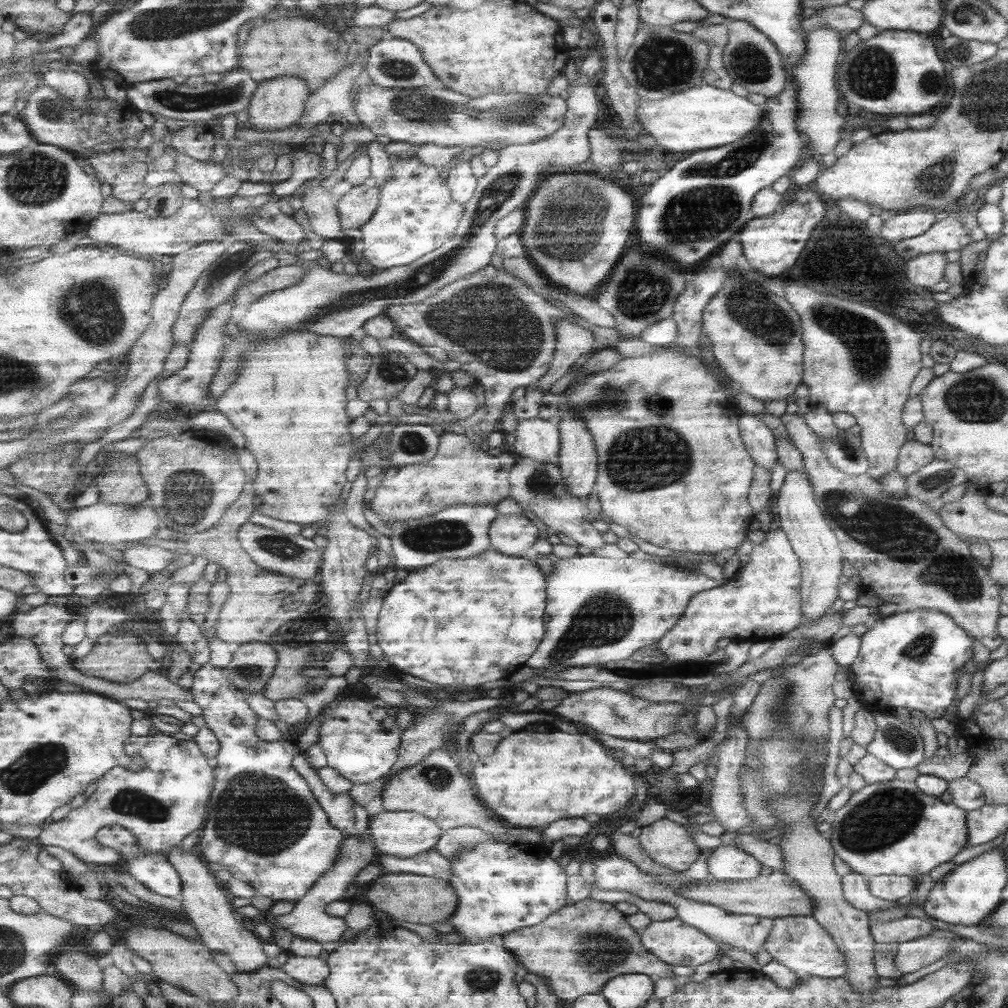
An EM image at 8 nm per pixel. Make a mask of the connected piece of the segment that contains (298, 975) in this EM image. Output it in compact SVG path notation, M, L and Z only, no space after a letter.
M290 954L281 967L291 978L309 986L323 985L329 978L329 966L323 958Z

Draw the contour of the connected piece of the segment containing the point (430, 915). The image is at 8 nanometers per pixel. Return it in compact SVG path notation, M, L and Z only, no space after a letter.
M383 874L366 893L368 902L385 912L391 921L405 920L433 926L451 918L458 907L458 894L449 880L419 874Z

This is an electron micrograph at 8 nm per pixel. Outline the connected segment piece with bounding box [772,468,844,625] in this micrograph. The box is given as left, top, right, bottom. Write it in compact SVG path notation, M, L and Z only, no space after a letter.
M804 469L787 470L780 488L775 492L777 498L775 498L775 507L772 509L775 526L784 531L792 550L800 559L800 625L803 625L827 615L833 601L838 597L837 588L844 562L836 536L815 504Z

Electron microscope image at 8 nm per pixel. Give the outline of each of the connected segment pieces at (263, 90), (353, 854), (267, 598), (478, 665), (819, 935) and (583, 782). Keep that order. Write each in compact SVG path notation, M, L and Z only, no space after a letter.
M280 76L261 82L248 109L251 128L255 131L277 132L297 124L305 115L311 94L312 91L309 90L305 79L298 76Z
M369 832L362 837L345 837L343 848L345 851L340 857L337 857L337 864L329 870L329 873L323 875L301 900L296 902L295 908L289 914L272 917L272 922L275 922L275 926L271 926L273 929L278 927L286 928L294 937L311 938L311 940L322 944L337 942L342 939L345 932L349 930L349 925L345 918L335 918L332 914L329 914L326 906L332 902L345 899L345 896L350 893L354 878L361 870L371 865L377 852Z
M255 481L245 485L239 500L236 500L223 515L223 518L212 529L195 534L177 532L171 527L159 528L153 537L145 538L140 543L149 546L160 546L177 554L206 556L210 562L219 564L228 572L226 583L230 588L229 596L220 611L215 627L217 637L225 642L243 646L249 642L269 643L281 626L293 622L309 612L309 608L321 595L318 580L301 580L262 569L251 555L241 546L238 538L239 531L255 514L254 505Z
M489 549L487 552L470 556L469 558L444 558L435 562L435 564L424 566L419 572L411 572L405 582L401 581L395 585L393 590L389 590L384 598L384 604L379 614L379 625L377 625L377 644L382 649L383 654L390 668L397 669L401 673L407 673L411 676L421 678L427 682L435 684L465 684L465 686L481 686L485 682L493 680L503 680L517 672L541 645L543 636L547 634L545 626L545 606L547 606L547 576L541 572L541 568L533 562L533 555L529 557L516 557L503 554L501 551Z
M787 916L771 919L763 949L771 960L788 968L798 977L839 978L844 974L844 958L828 932L812 916Z
M528 728L503 738L491 756L472 764L477 796L506 827L542 829L564 818L583 818L589 814L611 814L631 802L637 792L636 774L612 757L604 743L585 733L569 734L560 729Z

